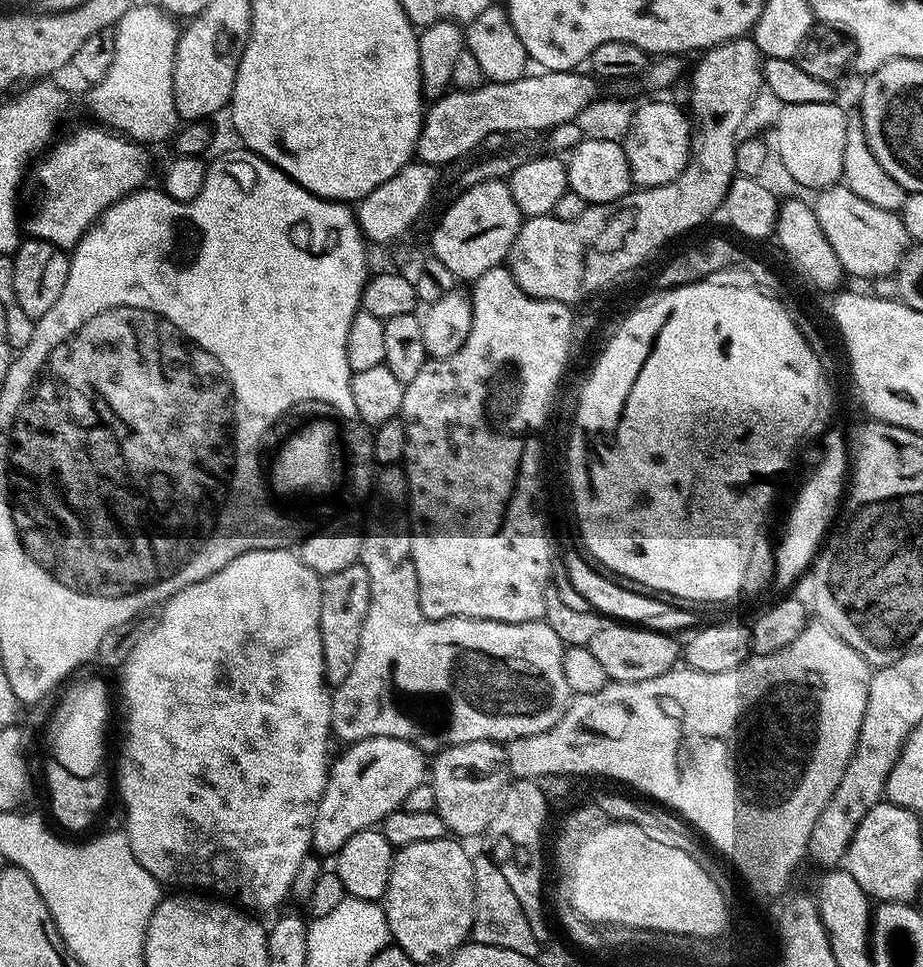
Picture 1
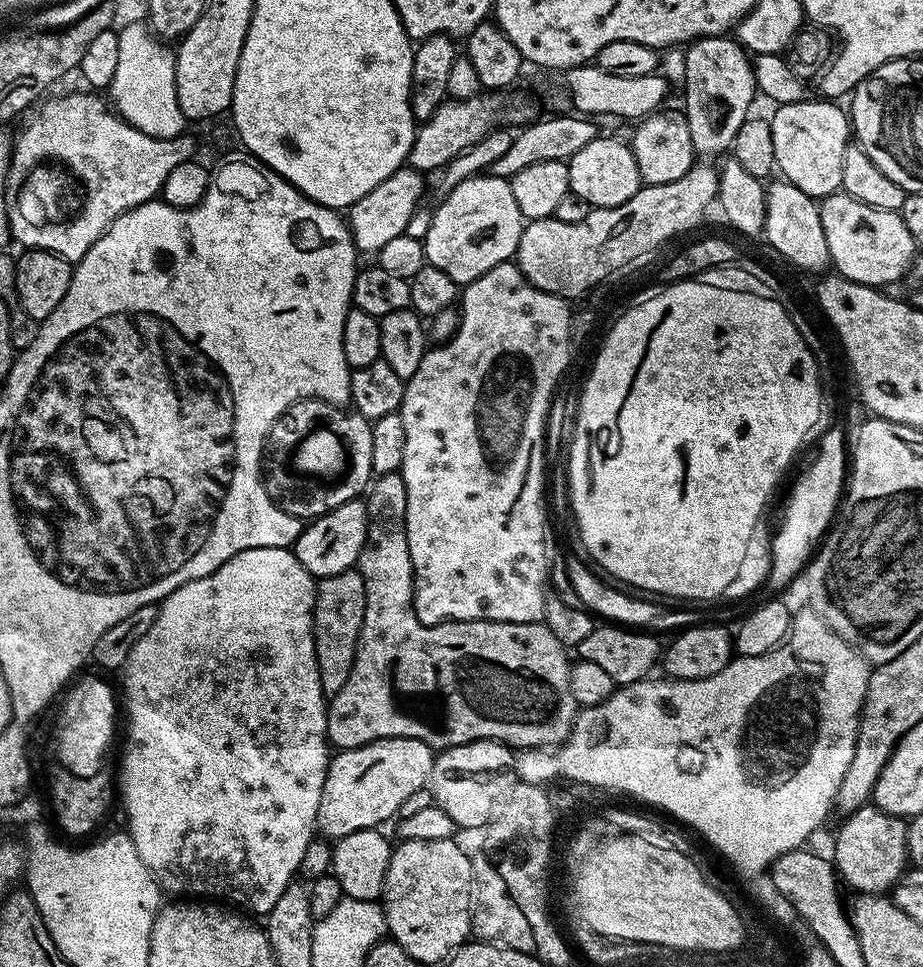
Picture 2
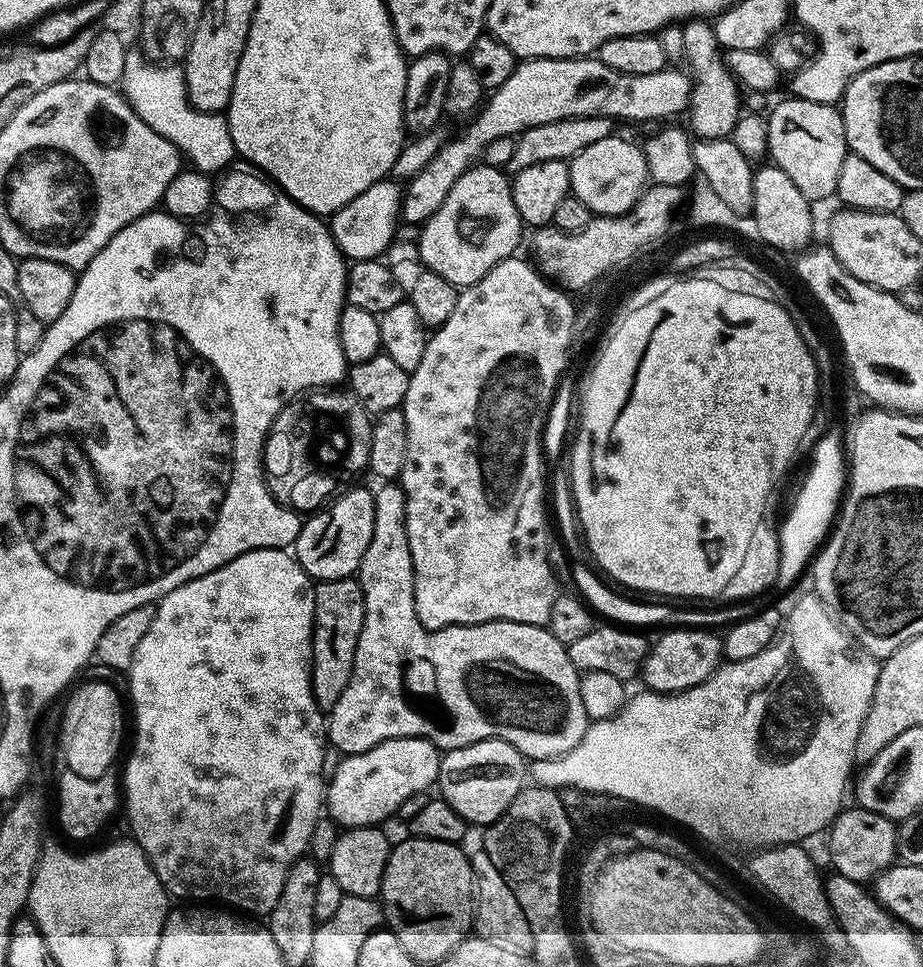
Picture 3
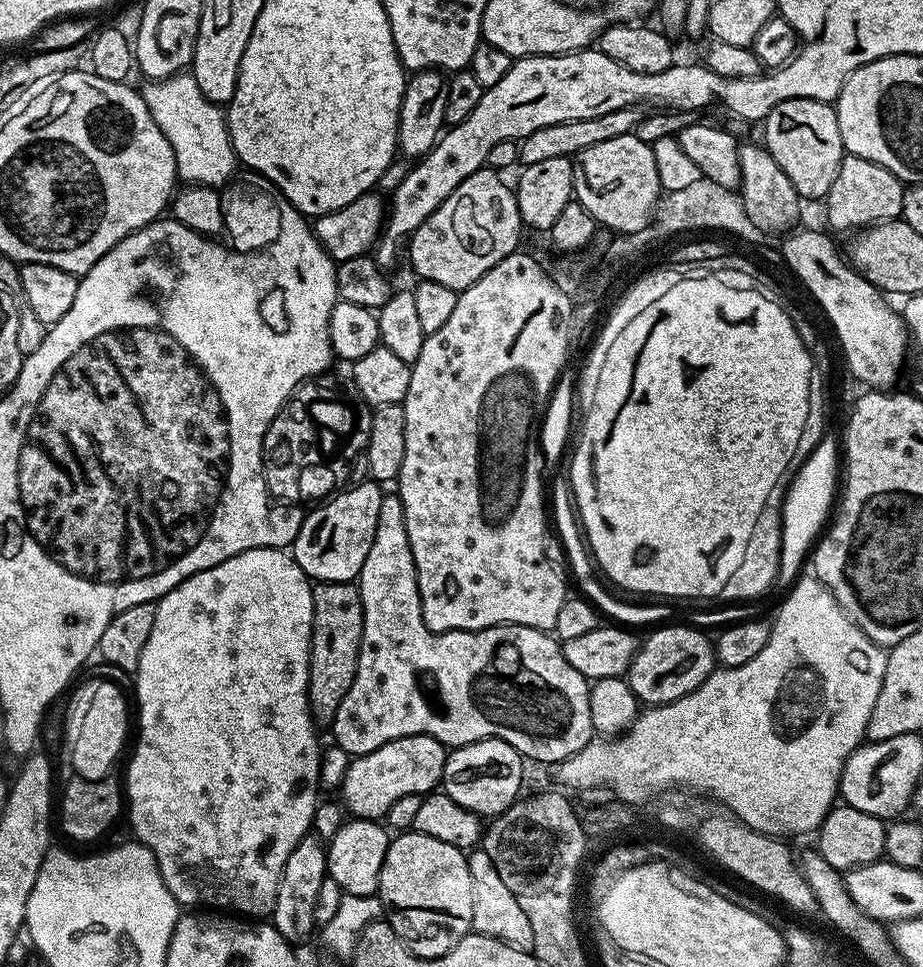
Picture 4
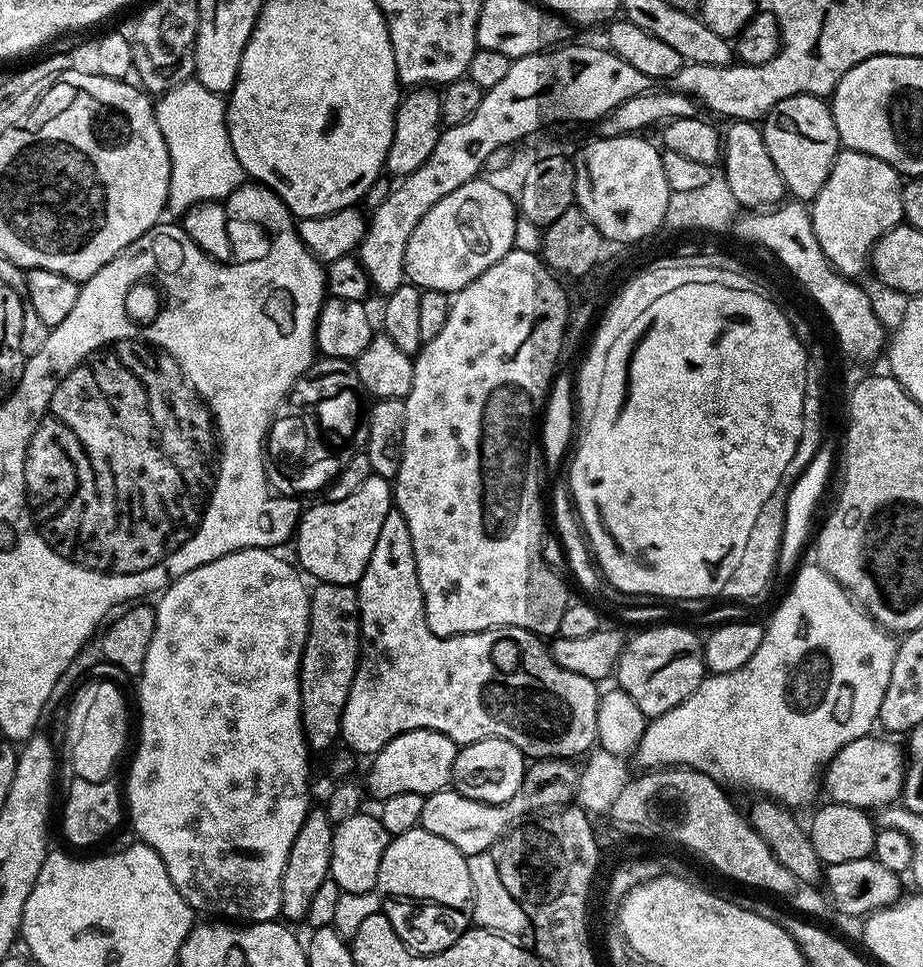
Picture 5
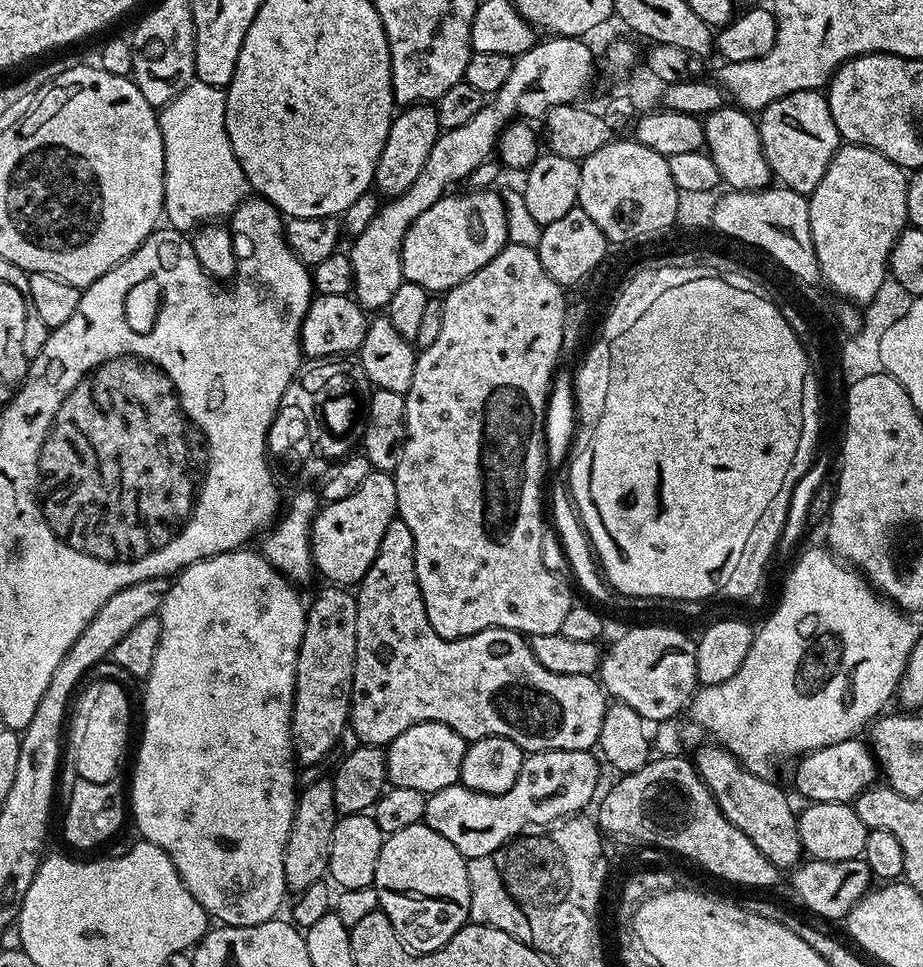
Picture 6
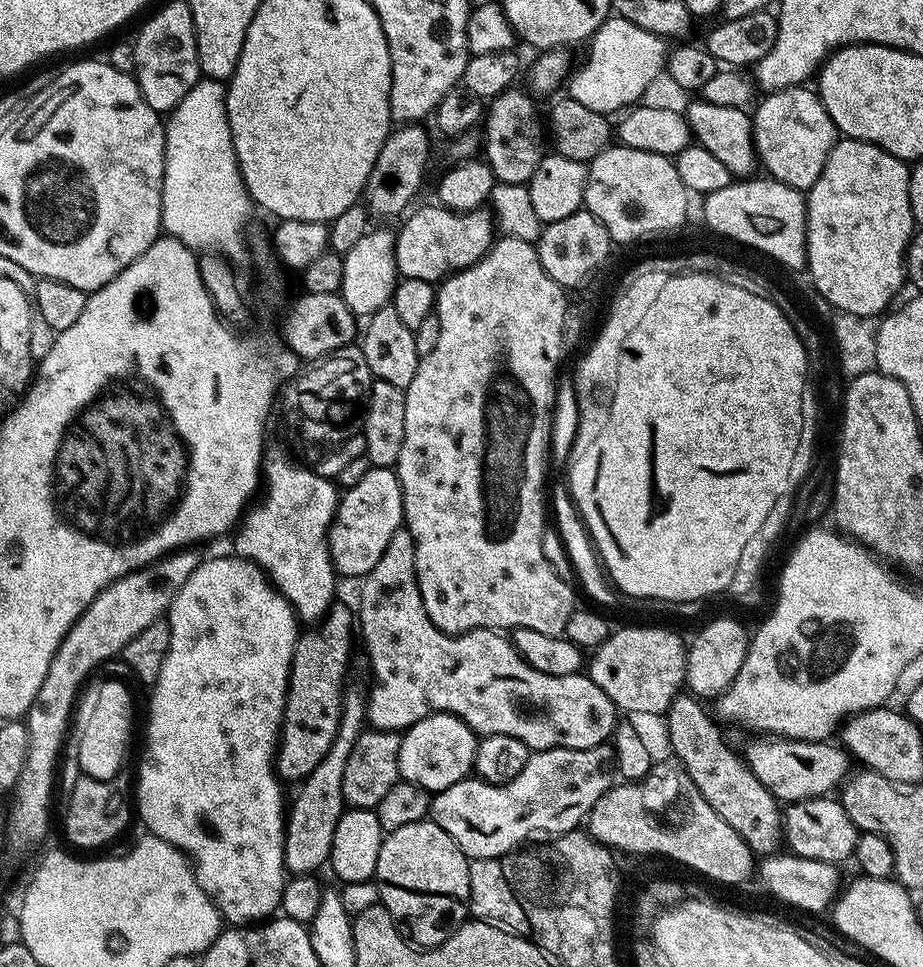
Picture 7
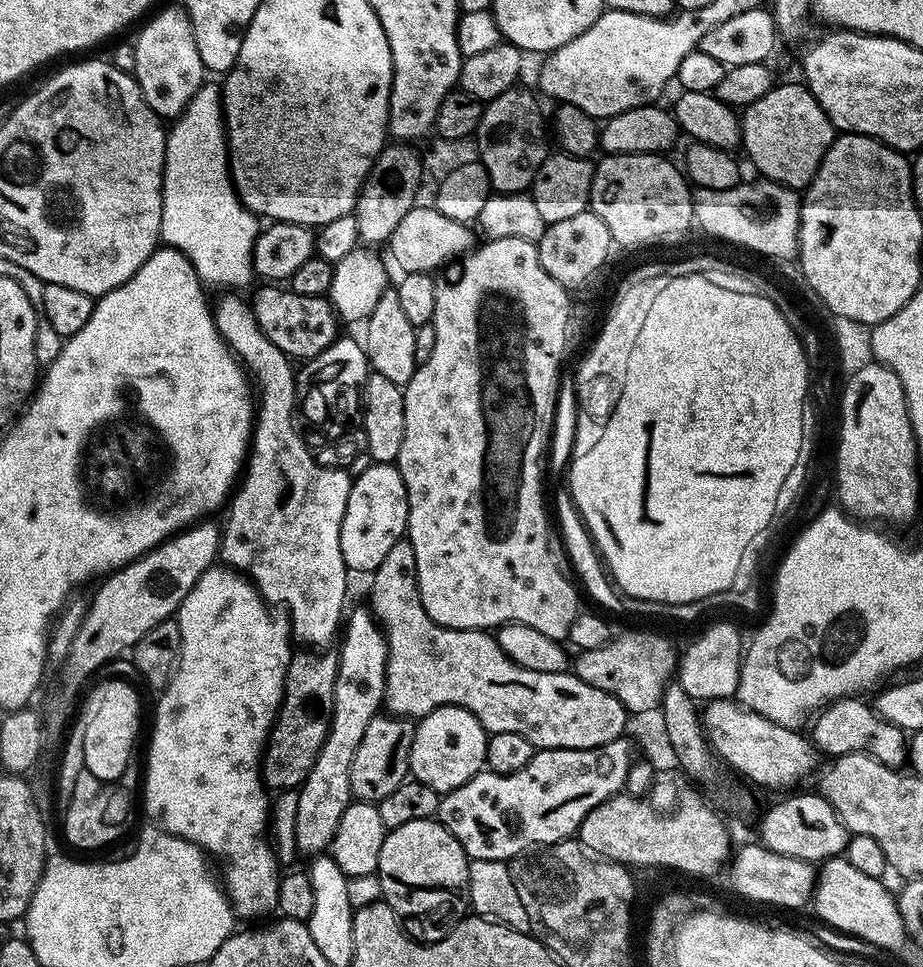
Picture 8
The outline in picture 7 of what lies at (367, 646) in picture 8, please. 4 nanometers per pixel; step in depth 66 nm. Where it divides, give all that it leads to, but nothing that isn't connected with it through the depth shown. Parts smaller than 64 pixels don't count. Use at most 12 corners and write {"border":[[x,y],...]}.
{"border":[[365,689],[344,693],[338,734],[291,797],[284,866],[310,876],[329,863],[346,810],[342,778],[365,731]]}

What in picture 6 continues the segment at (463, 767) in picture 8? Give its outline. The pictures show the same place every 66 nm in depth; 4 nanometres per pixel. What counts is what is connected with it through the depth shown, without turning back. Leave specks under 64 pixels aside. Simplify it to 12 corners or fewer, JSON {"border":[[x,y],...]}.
{"border":[[438,722],[387,745],[388,784],[426,794],[459,781],[466,741]]}

